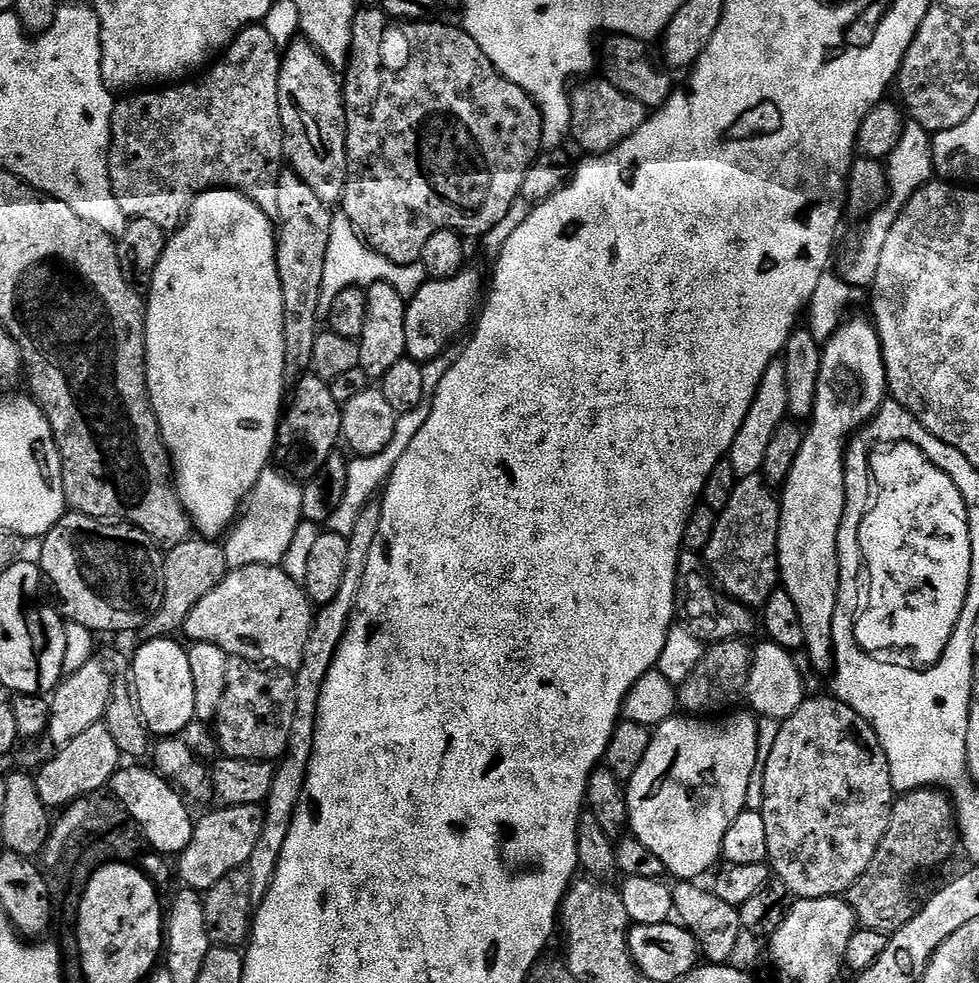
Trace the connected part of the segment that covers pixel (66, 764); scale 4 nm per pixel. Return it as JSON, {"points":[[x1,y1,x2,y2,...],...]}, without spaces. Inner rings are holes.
{"points":[[104,723,90,726,90,730,78,734,66,746,55,749,52,761,35,773,36,785,38,786,38,798,50,810,64,810,69,805,83,796,92,795,95,792,103,792,109,787,114,774,122,767,122,757,110,730],[45,767,45,768,44,768],[44,768,44,769,43,769]]}

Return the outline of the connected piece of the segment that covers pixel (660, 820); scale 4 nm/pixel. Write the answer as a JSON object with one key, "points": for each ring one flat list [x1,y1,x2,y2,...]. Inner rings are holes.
{"points":[[737,711,735,714,725,715,723,718,697,718,691,714,677,714,671,716,666,722,662,722,660,727,652,732,652,741,646,750,646,758,642,758,642,766,634,770,634,778,627,781,626,793,628,801,628,821,631,835,642,842,642,846,647,846,649,850,654,850,658,858,662,858,665,869,672,872,680,882,692,882,703,872,711,873,717,867,716,859,719,861,722,856,722,842,726,838,726,830,738,818,738,814,745,811,747,802,747,787,750,786,750,774,756,769,756,759,758,758,758,730,756,729,757,717,747,711]]}

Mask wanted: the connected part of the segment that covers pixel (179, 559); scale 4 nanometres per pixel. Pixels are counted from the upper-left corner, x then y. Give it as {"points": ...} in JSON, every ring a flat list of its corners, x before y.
{"points":[[190,538,167,549,164,558,164,601,158,614,154,614,154,618,150,618,150,622,144,625,143,639,163,640,175,637,183,629,190,610,194,610,194,606,198,606,198,602,202,602,202,598,206,598,206,594,210,594,229,571,223,547,211,539]]}

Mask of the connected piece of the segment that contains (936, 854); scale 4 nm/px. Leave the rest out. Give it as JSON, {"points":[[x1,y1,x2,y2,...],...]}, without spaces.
{"points":[[937,787,903,793,892,805,890,826,882,842,878,842,874,862,870,862,868,872,846,894,859,927,885,934,902,930,918,911,918,903,912,897,916,875,946,863,955,848,958,848,958,817,951,795]]}

